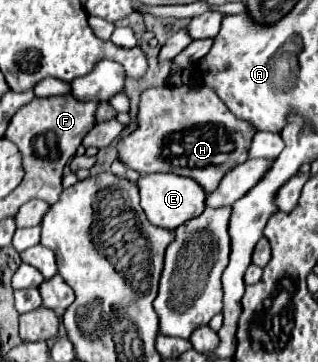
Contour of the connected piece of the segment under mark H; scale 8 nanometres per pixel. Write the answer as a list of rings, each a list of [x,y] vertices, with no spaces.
[[[152,87],[142,91],[138,127],[118,141],[118,159],[138,173],[174,173],[190,177],[212,191],[230,167],[246,161],[246,147],[254,137],[248,123],[236,119],[206,87]]]

